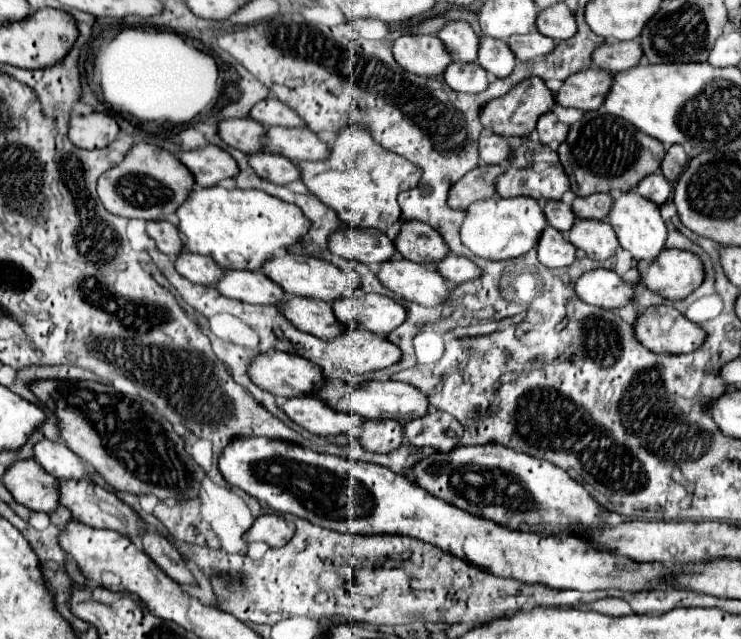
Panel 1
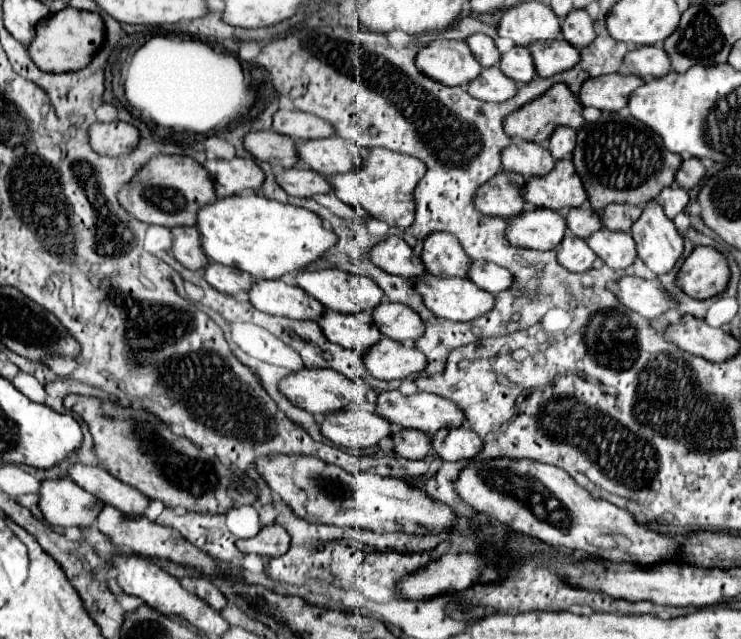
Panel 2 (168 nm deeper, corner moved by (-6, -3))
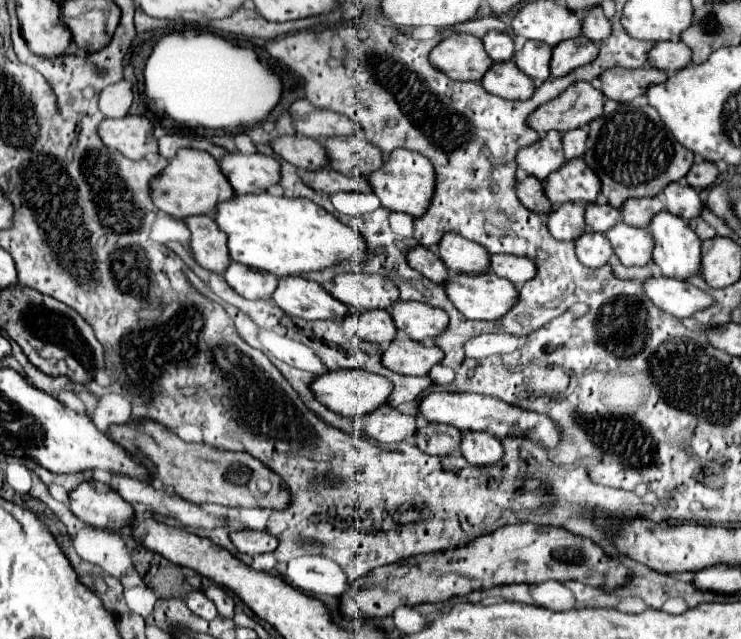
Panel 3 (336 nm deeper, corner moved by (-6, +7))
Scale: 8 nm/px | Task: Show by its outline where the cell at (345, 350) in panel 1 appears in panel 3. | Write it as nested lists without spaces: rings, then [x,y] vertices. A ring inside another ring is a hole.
[[[397,336],[389,348],[381,354],[381,362],[387,370],[407,376],[425,376],[429,374],[431,366],[439,364],[443,352],[439,352],[433,344],[413,342],[409,338]]]

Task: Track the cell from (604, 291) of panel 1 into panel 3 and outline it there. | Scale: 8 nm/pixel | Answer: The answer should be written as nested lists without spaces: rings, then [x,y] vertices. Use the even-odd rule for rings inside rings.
[[[649,278],[643,284],[643,294],[663,312],[677,316],[677,318],[689,318],[699,310],[705,310],[713,304],[713,298],[695,288],[693,284],[677,278]]]

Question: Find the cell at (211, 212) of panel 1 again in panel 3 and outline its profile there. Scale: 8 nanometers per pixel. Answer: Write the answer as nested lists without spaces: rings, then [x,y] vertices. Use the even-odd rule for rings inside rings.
[[[241,194],[217,206],[215,222],[227,234],[229,256],[249,268],[265,270],[277,278],[323,270],[341,260],[365,262],[365,244],[359,234],[333,214],[307,198],[285,198],[261,194]]]

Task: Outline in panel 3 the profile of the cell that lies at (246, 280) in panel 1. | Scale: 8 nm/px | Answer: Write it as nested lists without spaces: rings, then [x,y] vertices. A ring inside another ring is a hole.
[[[303,276],[279,278],[271,300],[289,316],[303,320],[341,320],[349,312],[345,304],[335,300],[323,286]]]

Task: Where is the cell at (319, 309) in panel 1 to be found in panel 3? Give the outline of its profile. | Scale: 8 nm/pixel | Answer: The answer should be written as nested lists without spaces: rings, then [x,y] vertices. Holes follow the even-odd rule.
[[[365,310],[347,314],[341,326],[345,334],[359,336],[361,340],[375,344],[387,344],[395,338],[395,324],[387,310]]]

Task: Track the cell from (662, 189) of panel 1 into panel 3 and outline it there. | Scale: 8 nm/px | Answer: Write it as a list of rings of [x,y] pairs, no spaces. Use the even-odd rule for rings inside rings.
[[[679,180],[679,182],[671,182],[665,190],[663,190],[665,198],[667,198],[667,210],[675,216],[683,216],[683,218],[695,218],[699,216],[703,204],[701,198],[697,194],[695,188],[691,188],[687,182]]]

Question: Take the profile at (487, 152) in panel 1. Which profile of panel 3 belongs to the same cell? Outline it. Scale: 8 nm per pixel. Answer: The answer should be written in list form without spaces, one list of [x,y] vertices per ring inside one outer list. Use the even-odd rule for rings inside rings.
[[[551,130],[535,144],[519,148],[515,162],[527,174],[545,180],[551,172],[555,172],[555,168],[561,168],[565,162],[563,148],[561,148],[561,134]]]

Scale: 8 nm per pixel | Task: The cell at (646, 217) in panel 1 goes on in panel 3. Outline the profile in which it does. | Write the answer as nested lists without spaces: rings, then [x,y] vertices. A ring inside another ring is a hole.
[[[663,210],[663,212],[659,212],[659,214],[655,214],[651,218],[651,224],[645,230],[651,232],[651,236],[653,236],[653,242],[655,242],[655,246],[653,246],[653,262],[661,268],[663,276],[685,280],[689,276],[699,274],[699,266],[701,266],[701,240],[685,224],[683,218]]]

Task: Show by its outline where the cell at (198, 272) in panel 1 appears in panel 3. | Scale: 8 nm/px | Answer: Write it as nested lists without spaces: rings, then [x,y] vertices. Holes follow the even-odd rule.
[[[231,262],[223,272],[225,282],[243,298],[249,300],[269,300],[271,290],[275,290],[277,278],[269,272],[249,268],[239,262]]]

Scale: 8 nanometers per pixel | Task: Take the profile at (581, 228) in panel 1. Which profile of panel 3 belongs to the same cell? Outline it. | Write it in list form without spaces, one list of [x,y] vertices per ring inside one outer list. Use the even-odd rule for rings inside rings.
[[[619,222],[609,228],[605,236],[623,266],[643,266],[651,262],[651,236],[647,236],[643,228],[633,228]]]

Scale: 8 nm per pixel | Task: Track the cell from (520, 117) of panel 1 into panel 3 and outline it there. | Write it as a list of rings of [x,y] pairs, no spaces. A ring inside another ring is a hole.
[[[573,82],[557,98],[541,104],[529,118],[527,124],[543,134],[549,130],[567,132],[581,128],[603,114],[603,94],[589,82]]]

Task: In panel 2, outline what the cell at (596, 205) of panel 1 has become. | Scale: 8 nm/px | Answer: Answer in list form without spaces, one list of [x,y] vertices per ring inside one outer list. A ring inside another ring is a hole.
[[[609,204],[603,210],[603,226],[609,230],[619,230],[619,232],[629,232],[631,222],[639,218],[641,208],[639,206],[629,206],[629,204]]]

